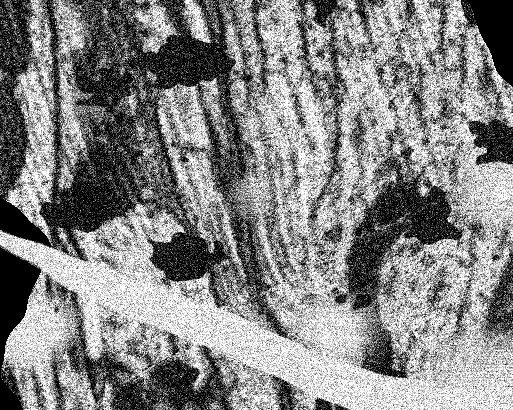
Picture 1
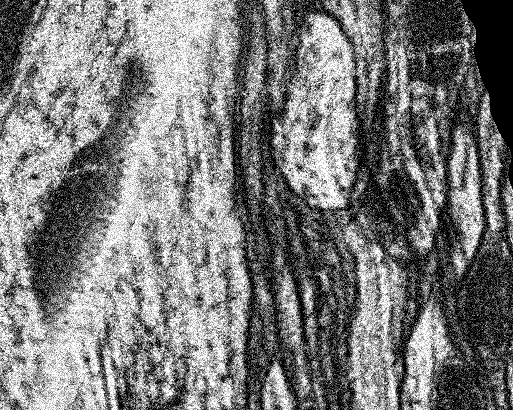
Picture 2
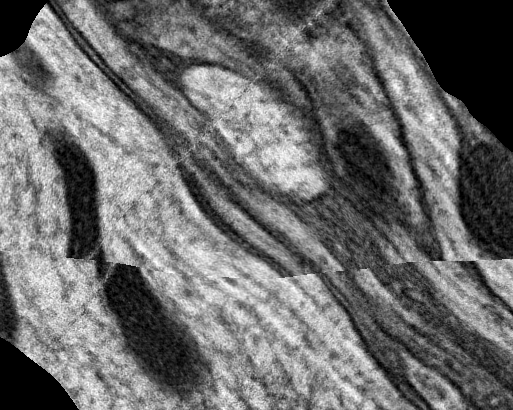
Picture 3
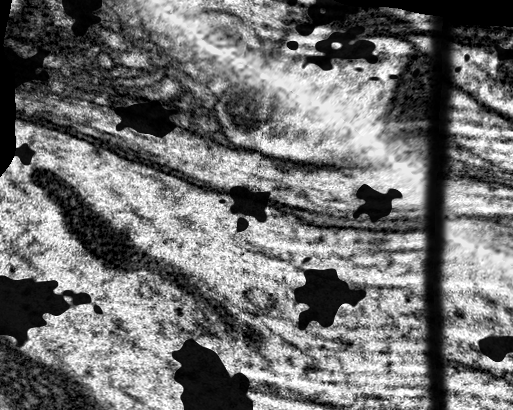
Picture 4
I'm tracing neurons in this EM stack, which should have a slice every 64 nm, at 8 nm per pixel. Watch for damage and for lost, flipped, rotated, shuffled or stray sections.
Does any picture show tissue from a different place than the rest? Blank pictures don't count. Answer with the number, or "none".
none

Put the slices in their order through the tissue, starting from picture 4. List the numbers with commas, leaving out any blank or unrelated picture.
4, 1, 3, 2

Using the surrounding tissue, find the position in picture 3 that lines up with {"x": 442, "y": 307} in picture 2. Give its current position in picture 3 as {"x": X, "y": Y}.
{"x": 459, "y": 239}

